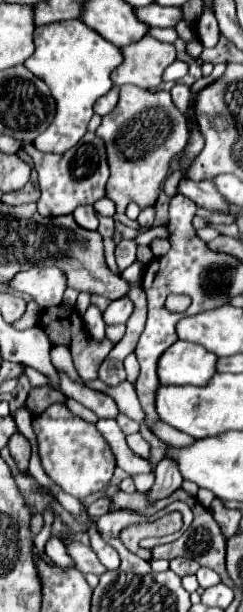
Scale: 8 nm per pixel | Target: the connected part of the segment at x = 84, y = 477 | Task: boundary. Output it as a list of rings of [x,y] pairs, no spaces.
[[[53,403],[43,413],[35,415],[31,425],[37,437],[41,467],[65,493],[85,499],[89,495],[101,493],[109,485],[115,471],[115,457],[109,443],[97,431],[95,423],[73,417],[73,413],[63,403]]]

